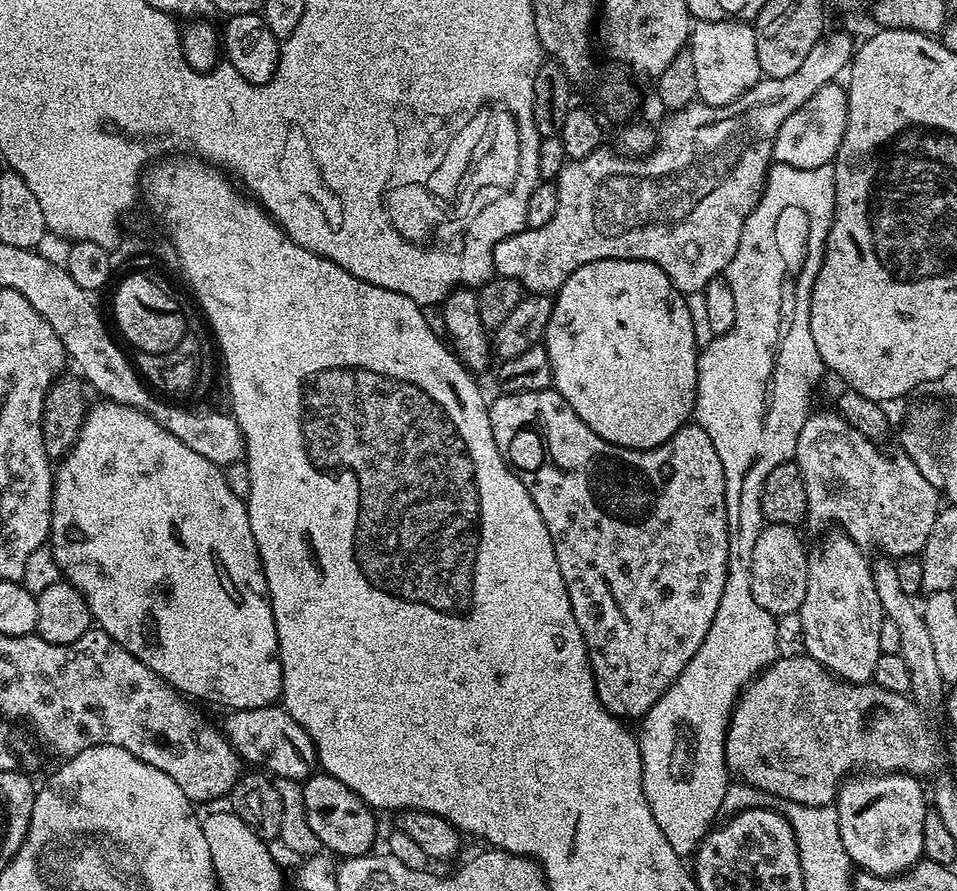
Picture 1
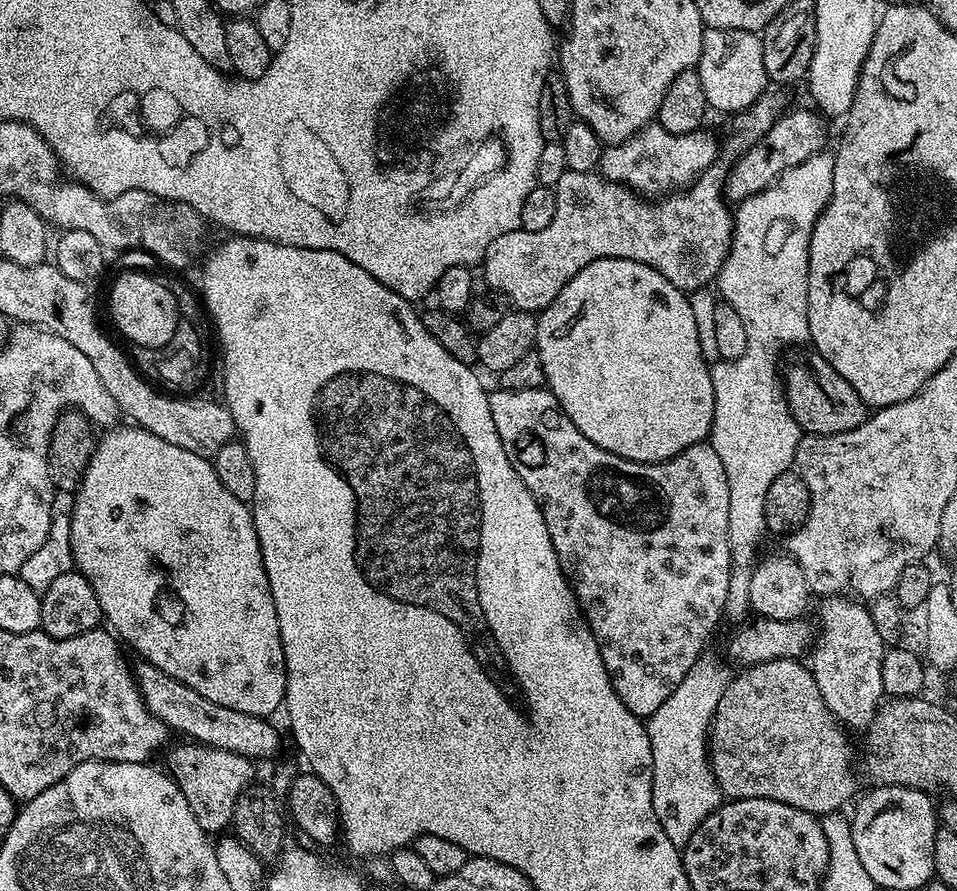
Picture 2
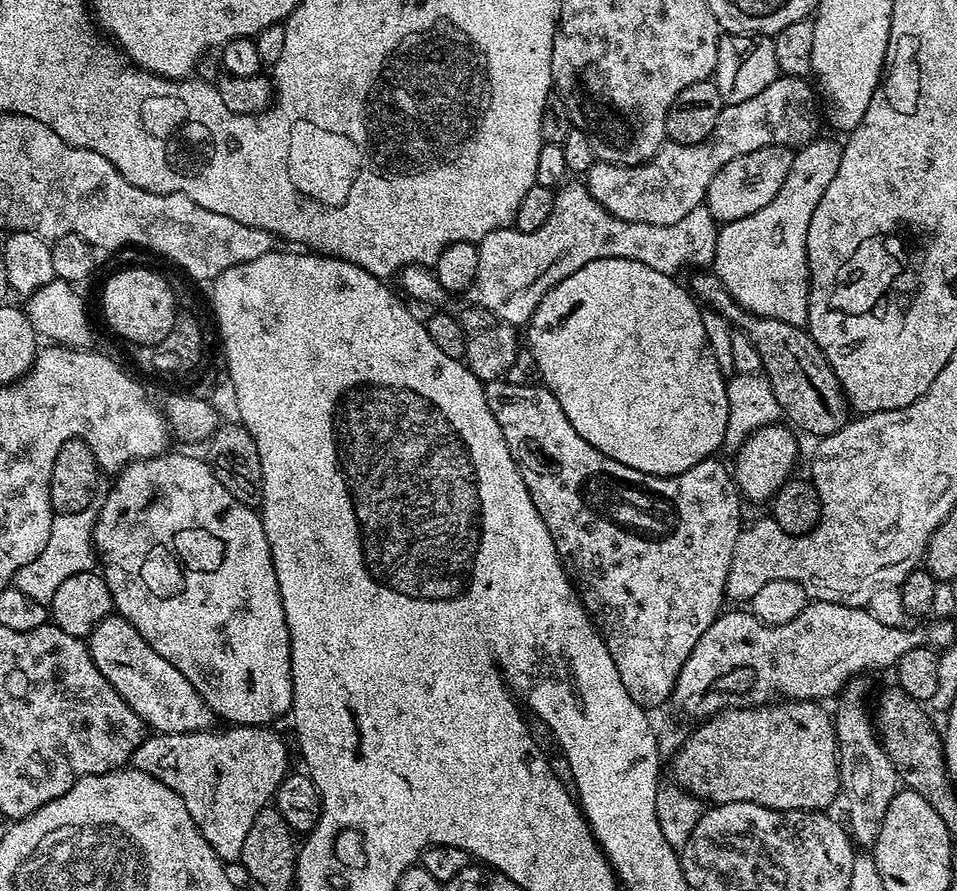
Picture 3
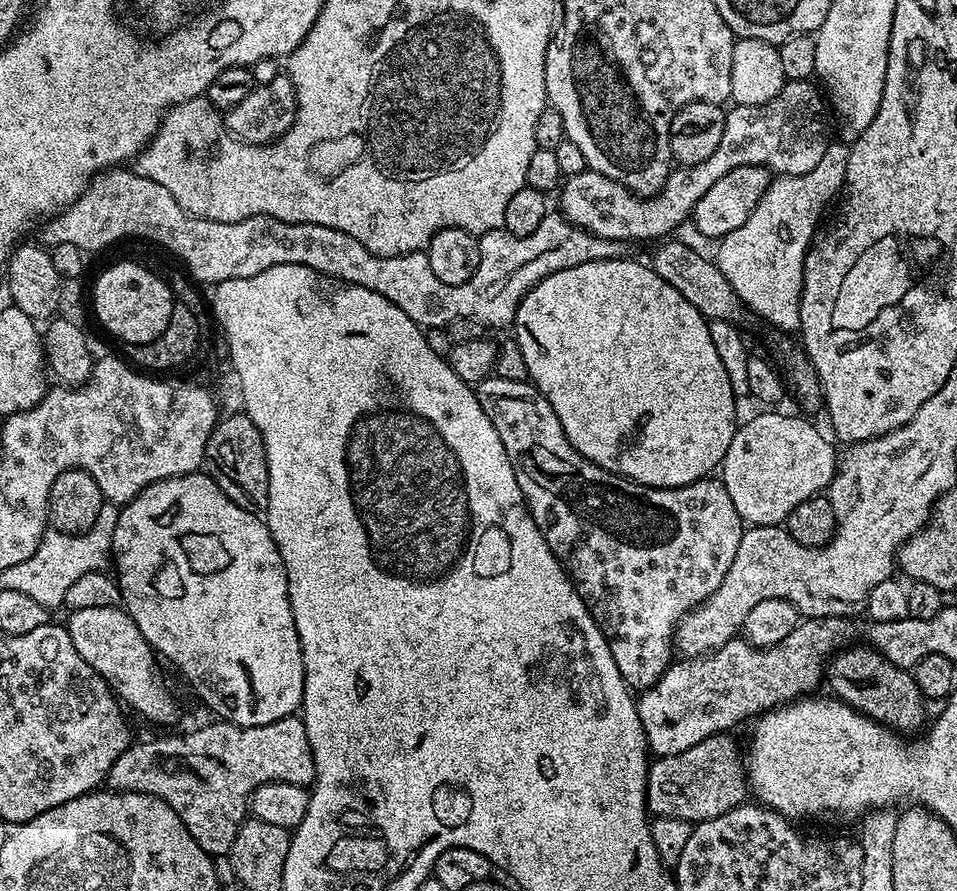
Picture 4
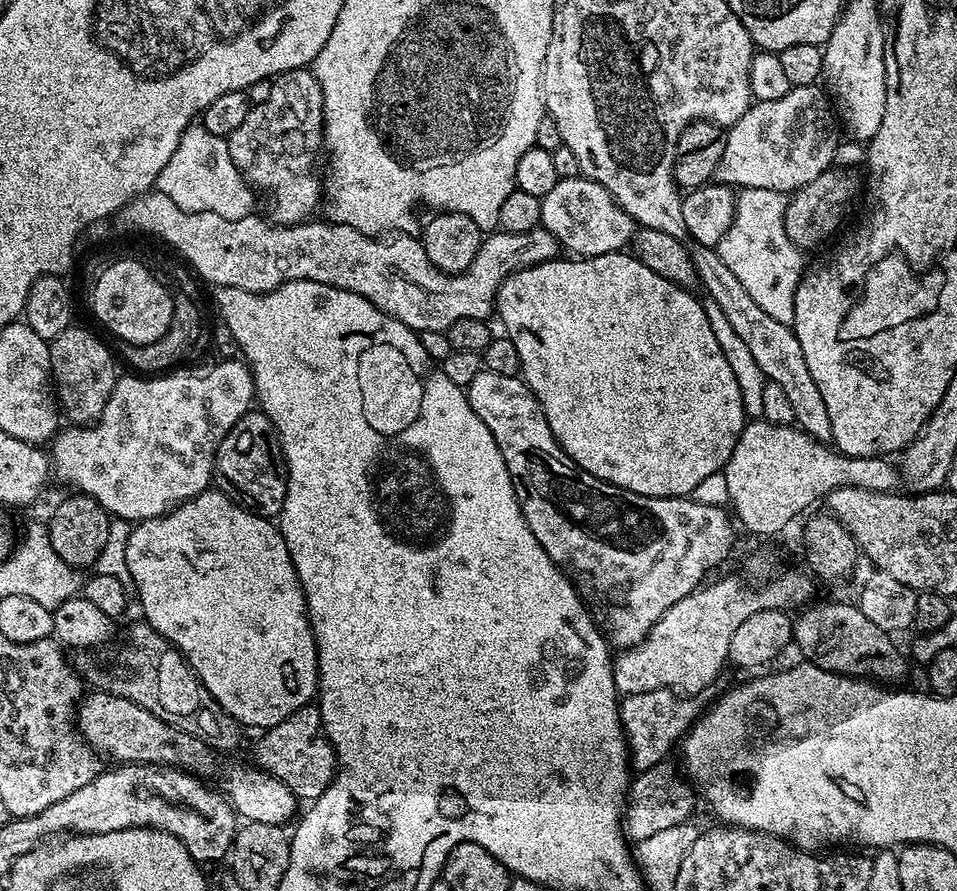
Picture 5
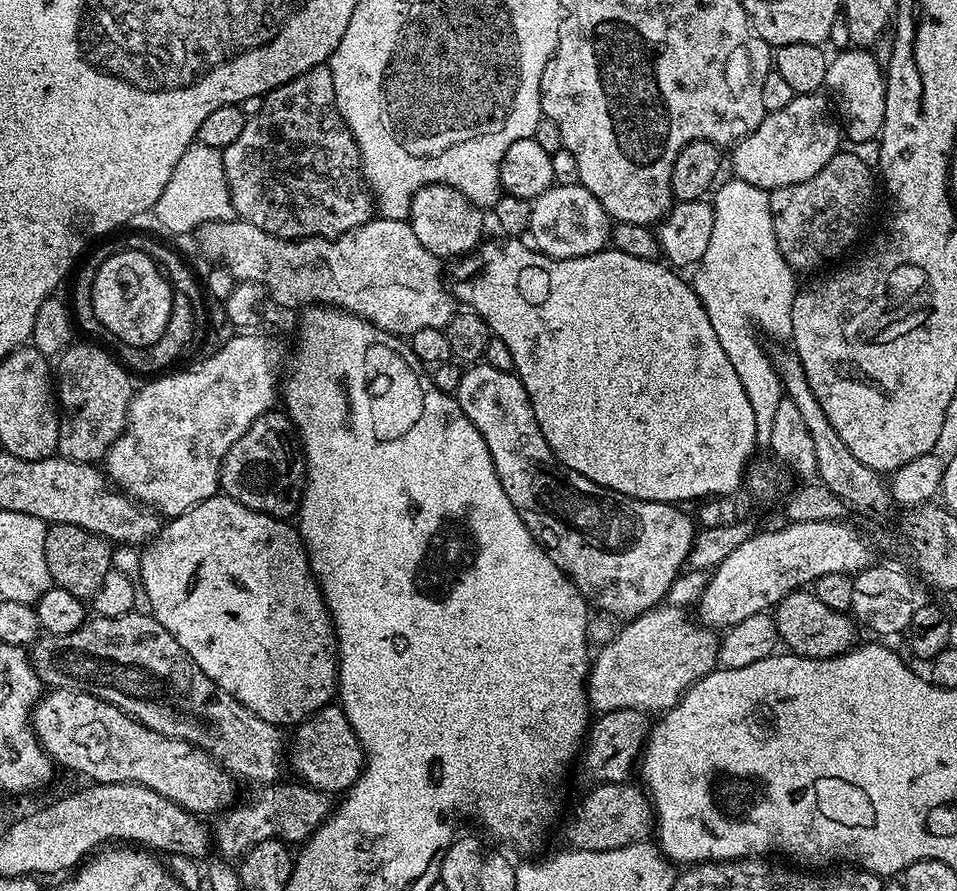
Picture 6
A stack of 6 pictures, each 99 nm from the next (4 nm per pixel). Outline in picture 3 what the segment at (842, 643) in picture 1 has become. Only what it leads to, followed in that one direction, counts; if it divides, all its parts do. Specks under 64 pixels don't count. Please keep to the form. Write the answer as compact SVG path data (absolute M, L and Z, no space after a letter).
M852 678L844 685L838 696L840 705L834 711L834 723L840 762L840 790L842 800L845 800L842 820L853 841L861 849L868 850L876 843L882 818L886 818L886 810L896 797L898 777L888 751L880 742L869 705L868 708L864 705L864 699L868 696L868 684L862 679Z

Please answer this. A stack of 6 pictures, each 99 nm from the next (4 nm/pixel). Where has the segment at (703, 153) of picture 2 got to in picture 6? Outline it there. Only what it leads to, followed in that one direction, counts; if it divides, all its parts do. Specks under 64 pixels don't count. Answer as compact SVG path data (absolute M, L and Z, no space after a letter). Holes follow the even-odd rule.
M798 94L782 110L767 113L749 136L734 145L731 175L765 190L790 186L814 178L842 148L842 131L834 108L820 94ZM553 183L540 196L531 201L530 222L527 235L537 252L552 256L555 260L582 258L609 247L613 221L608 211L586 190L584 185Z

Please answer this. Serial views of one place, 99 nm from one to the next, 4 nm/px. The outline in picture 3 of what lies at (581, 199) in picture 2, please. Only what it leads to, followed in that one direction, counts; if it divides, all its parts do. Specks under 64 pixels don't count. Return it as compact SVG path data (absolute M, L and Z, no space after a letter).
M565 183L556 192L554 210L550 218L546 218L546 226L533 232L520 232L515 226L499 228L478 242L478 274L466 296L471 303L490 310L497 321L513 326L527 325L548 291L558 286L562 278L570 278L574 270L582 270L586 262L626 258L675 277L683 268L707 269L716 256L718 222L707 207L690 210L690 214L686 214L682 222L674 222L674 226L626 222L606 211L592 197L587 183L572 183Z

